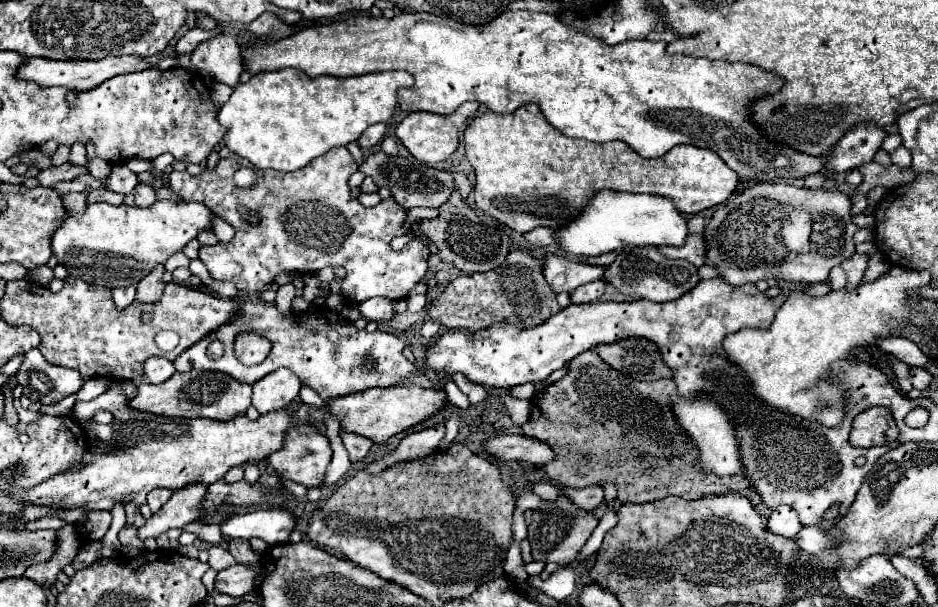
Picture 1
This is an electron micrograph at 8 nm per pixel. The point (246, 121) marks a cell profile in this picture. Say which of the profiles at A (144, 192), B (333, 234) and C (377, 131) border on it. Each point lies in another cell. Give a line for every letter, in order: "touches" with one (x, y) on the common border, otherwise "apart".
A: apart
B: touches (306, 164)
C: touches (371, 125)

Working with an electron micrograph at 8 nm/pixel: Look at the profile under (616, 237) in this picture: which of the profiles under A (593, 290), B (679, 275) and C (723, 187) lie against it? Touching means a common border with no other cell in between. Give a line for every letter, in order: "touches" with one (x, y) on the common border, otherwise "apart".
A: apart
B: touches (625, 248)
C: touches (626, 192)

